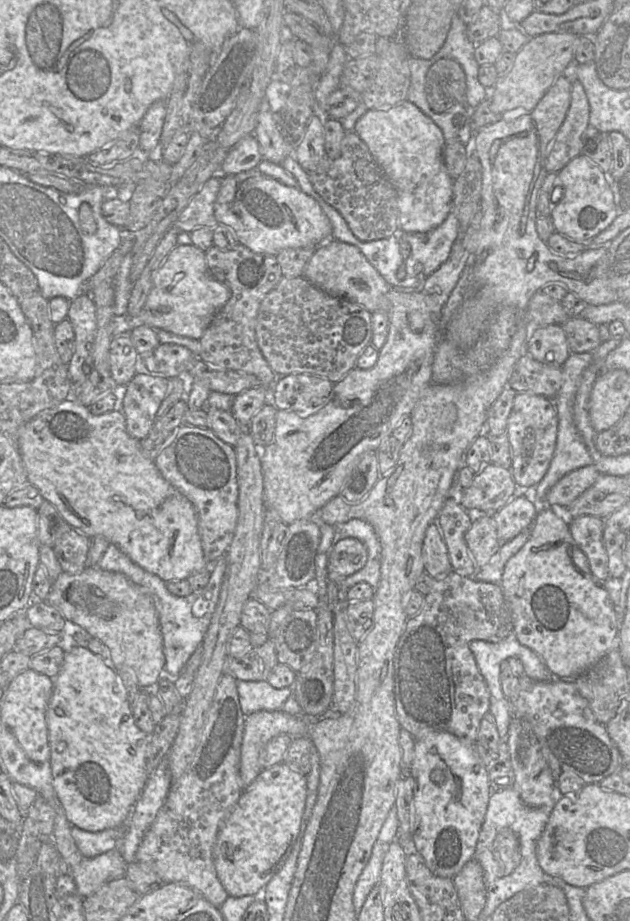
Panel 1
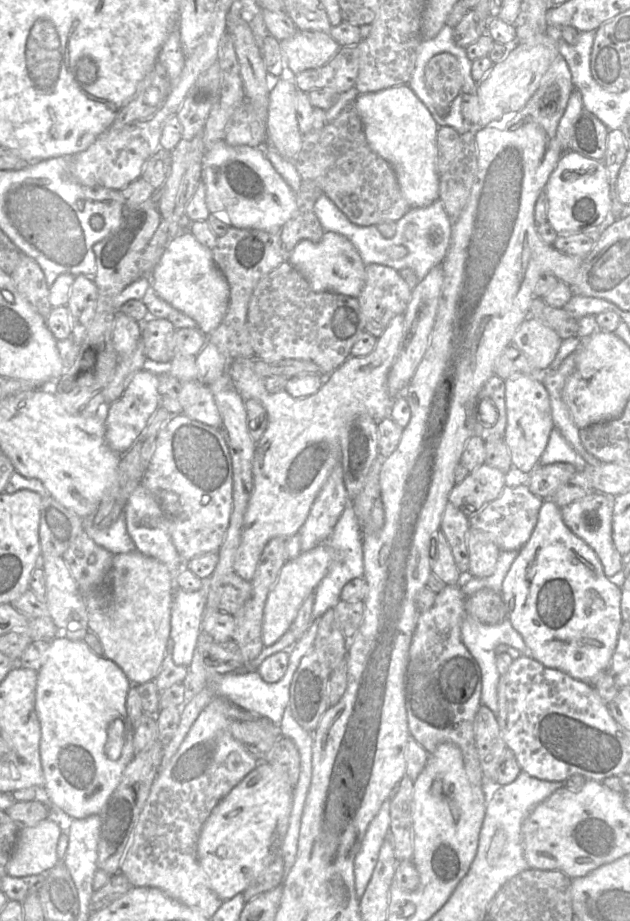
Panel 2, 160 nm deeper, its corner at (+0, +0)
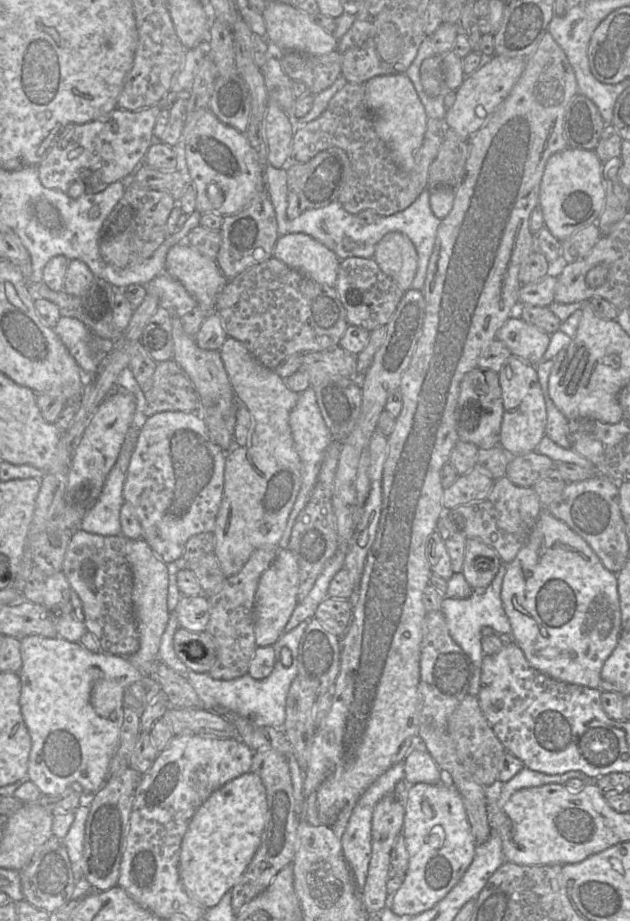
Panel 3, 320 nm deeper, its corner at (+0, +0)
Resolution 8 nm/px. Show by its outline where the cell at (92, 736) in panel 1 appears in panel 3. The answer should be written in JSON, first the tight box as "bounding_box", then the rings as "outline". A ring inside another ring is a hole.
{"bounding_box":[18,635,146,796],"outline":[[[28,635],[20,639],[20,651],[22,665],[18,672],[21,682],[21,692],[19,704],[24,723],[31,738],[31,749],[28,759],[27,778],[31,780],[40,792],[46,796],[57,796],[63,793],[73,783],[78,783],[83,792],[95,794],[98,792],[108,779],[109,765],[114,755],[120,734],[120,727],[123,721],[124,702],[123,695],[127,686],[134,682],[144,683],[146,676],[134,665],[127,657],[116,656],[104,652],[91,652],[79,642],[70,642],[59,636],[49,638],[38,635]]]}

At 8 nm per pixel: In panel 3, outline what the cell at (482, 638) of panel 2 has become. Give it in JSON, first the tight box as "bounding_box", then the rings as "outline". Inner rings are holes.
{"bounding_box":[441,564,512,696],"outline":[[[501,564],[500,569],[488,587],[482,590],[474,590],[470,597],[465,599],[444,598],[441,604],[441,611],[446,619],[451,638],[471,658],[474,665],[474,676],[469,688],[469,694],[477,696],[481,686],[481,667],[484,653],[482,650],[482,629],[491,627],[498,633],[511,635],[512,628],[510,620],[503,608],[501,590],[504,576],[507,571],[507,564]]]}

